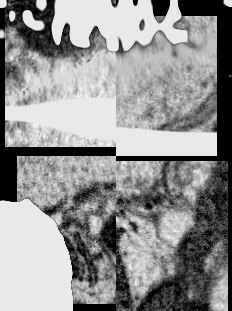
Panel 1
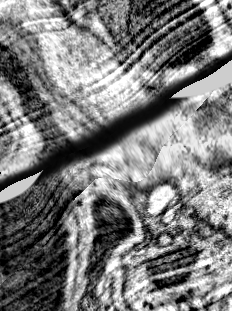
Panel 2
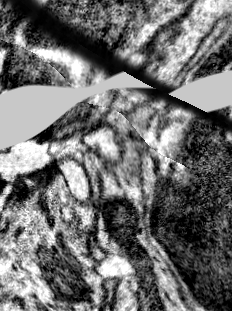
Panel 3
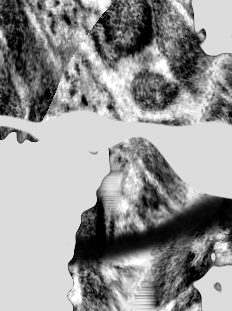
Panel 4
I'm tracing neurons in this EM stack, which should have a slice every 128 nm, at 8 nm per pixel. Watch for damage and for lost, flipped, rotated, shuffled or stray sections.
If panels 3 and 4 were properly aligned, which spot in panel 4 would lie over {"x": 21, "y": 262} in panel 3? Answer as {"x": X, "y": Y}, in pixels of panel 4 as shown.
{"x": 206, "y": 251}

